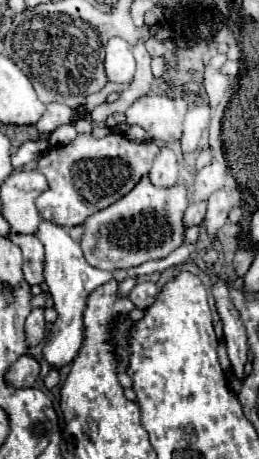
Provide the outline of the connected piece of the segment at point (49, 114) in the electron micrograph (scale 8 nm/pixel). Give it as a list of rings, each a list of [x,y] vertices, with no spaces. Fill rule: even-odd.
[[[50,103],[50,105],[46,105],[42,119],[36,123],[36,129],[42,133],[52,133],[56,127],[72,123],[72,119],[74,119],[74,111],[68,105]]]

